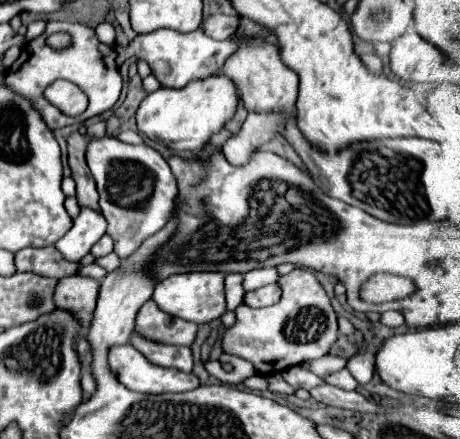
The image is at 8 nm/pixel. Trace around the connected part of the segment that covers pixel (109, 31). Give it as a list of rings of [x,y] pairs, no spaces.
[[[108,22],[100,23],[95,29],[96,35],[101,42],[105,44],[114,44],[116,32],[113,25]]]

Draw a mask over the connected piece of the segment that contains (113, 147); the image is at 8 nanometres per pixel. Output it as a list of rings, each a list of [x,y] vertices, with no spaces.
[[[114,136],[90,140],[86,164],[100,192],[100,210],[108,222],[106,234],[114,240],[114,252],[128,258],[148,236],[162,230],[174,214],[178,188],[170,166],[154,148],[126,144]]]

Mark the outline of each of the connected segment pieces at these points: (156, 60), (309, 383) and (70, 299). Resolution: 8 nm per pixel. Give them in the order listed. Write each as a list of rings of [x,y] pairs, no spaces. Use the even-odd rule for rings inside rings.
[[[158,28],[156,32],[148,32],[148,34],[138,34],[128,48],[122,48],[122,60],[124,58],[138,58],[148,62],[148,66],[152,68],[152,74],[158,78],[158,82],[166,88],[182,88],[186,86],[190,80],[196,78],[208,78],[212,74],[218,72],[218,68],[222,66],[222,62],[236,50],[236,40],[212,40],[206,34],[202,34],[200,30],[196,32],[176,32],[170,28]]]
[[[292,366],[288,370],[282,372],[282,376],[288,380],[288,384],[292,384],[294,388],[304,388],[304,390],[310,390],[314,386],[320,386],[320,384],[326,384],[324,378],[308,372],[308,370],[302,370],[300,366]]]
[[[64,276],[64,280],[58,280],[56,292],[54,292],[54,304],[58,308],[72,310],[74,316],[82,322],[82,328],[90,326],[92,312],[96,308],[100,282],[88,276]]]

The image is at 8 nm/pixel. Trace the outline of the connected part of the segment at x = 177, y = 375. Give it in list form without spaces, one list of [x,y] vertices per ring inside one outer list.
[[[132,344],[112,346],[108,360],[116,378],[132,392],[188,392],[200,386],[196,374],[186,374],[176,368],[160,368],[156,364],[150,364]]]

